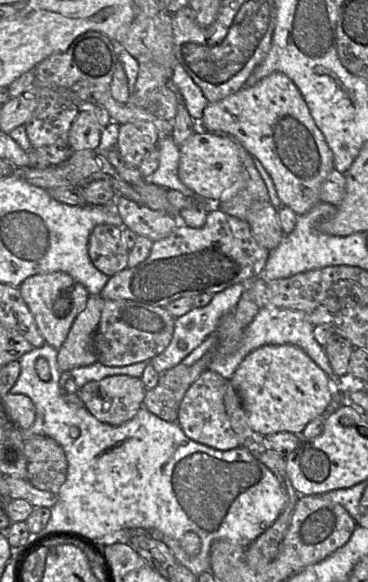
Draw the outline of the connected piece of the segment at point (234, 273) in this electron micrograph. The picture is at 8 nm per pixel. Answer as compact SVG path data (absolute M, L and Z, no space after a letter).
M212 208L201 228L189 228L179 224L167 237L153 242L149 256L135 267L127 267L109 278L99 296L103 300L128 300L142 305L165 307L182 297L216 294L237 283L248 283L260 277L270 251L254 238L246 220L230 216Z

